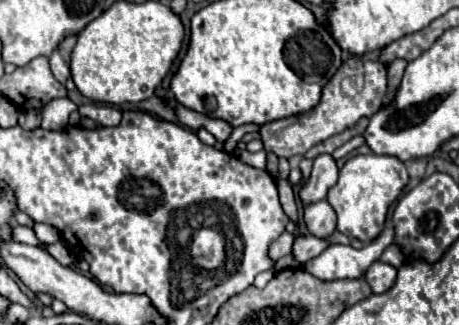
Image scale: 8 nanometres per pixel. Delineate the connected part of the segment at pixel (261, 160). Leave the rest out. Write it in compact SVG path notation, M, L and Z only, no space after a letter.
M242 150L239 154L239 158L242 162L258 168L265 169L267 163L267 154L265 150L259 151L257 153L251 153L247 150Z

